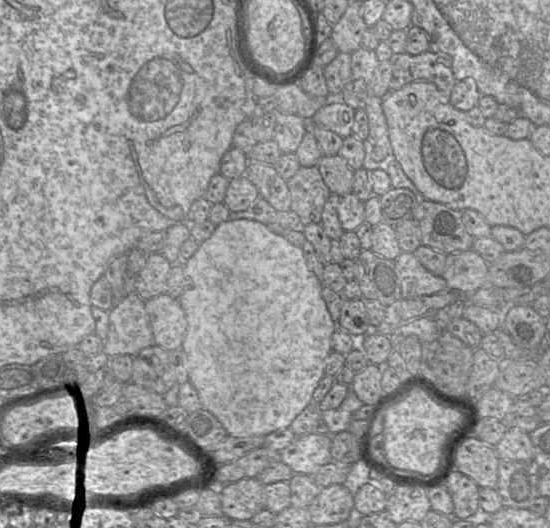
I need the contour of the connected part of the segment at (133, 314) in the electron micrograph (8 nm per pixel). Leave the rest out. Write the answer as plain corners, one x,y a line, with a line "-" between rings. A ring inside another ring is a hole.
136,292
115,303
109,313
109,329
104,351
109,357
135,356
155,345
144,301

